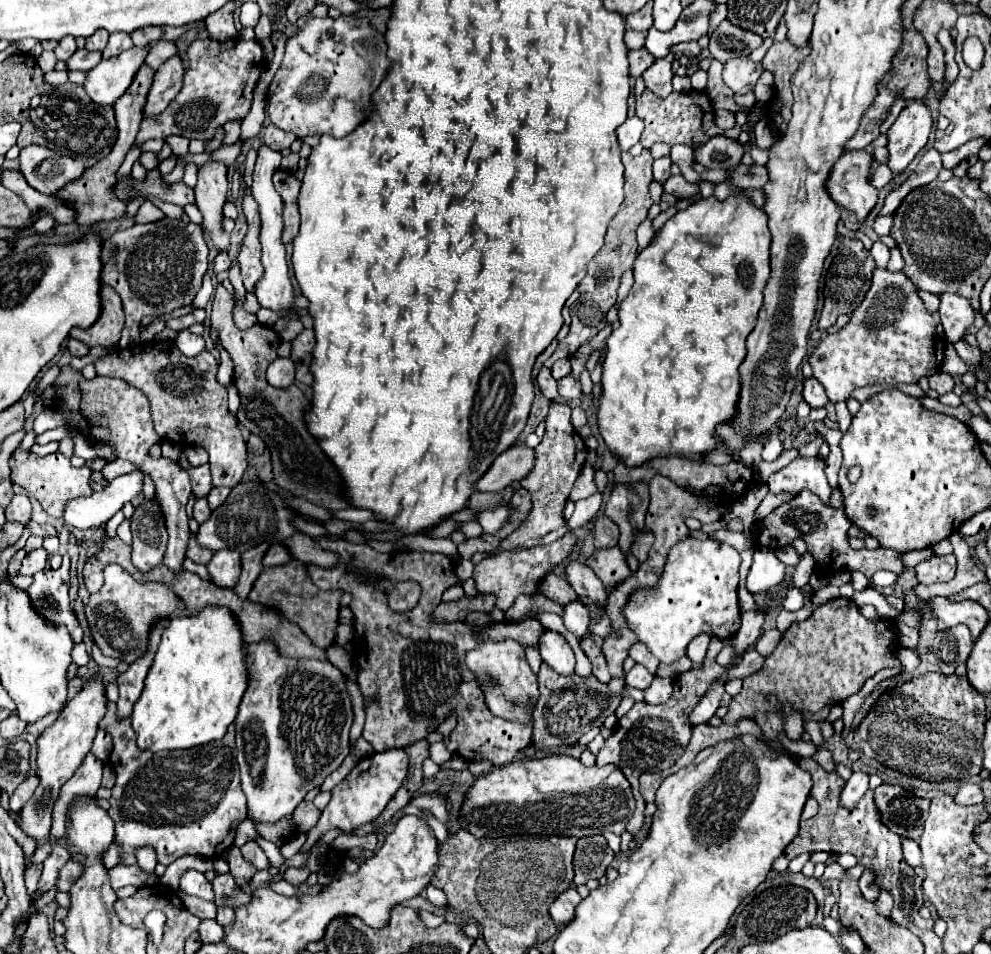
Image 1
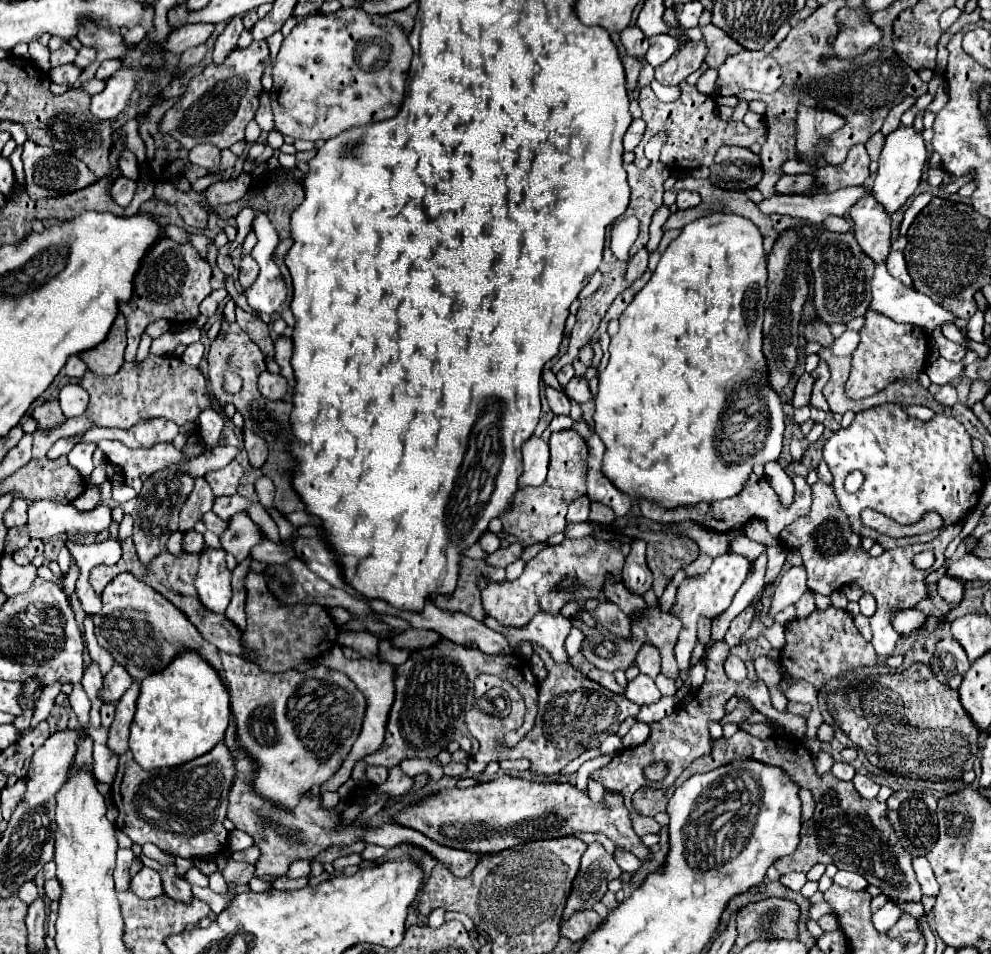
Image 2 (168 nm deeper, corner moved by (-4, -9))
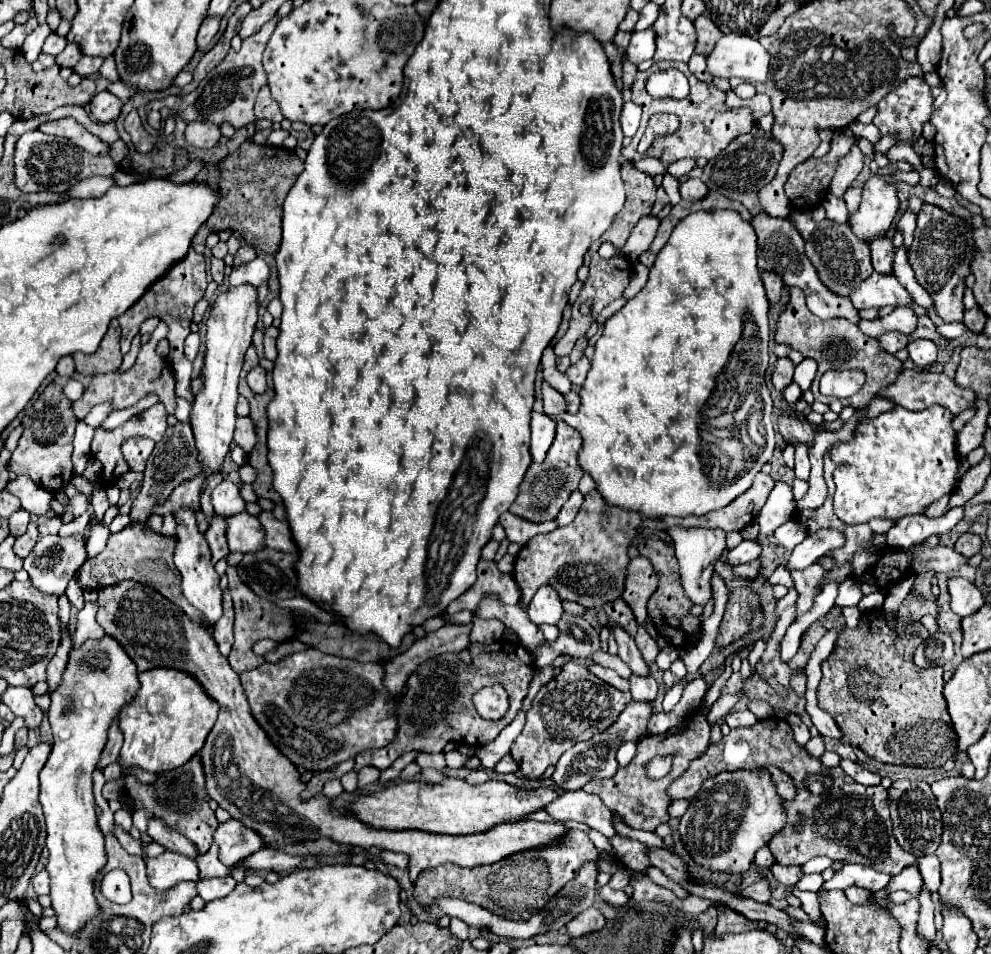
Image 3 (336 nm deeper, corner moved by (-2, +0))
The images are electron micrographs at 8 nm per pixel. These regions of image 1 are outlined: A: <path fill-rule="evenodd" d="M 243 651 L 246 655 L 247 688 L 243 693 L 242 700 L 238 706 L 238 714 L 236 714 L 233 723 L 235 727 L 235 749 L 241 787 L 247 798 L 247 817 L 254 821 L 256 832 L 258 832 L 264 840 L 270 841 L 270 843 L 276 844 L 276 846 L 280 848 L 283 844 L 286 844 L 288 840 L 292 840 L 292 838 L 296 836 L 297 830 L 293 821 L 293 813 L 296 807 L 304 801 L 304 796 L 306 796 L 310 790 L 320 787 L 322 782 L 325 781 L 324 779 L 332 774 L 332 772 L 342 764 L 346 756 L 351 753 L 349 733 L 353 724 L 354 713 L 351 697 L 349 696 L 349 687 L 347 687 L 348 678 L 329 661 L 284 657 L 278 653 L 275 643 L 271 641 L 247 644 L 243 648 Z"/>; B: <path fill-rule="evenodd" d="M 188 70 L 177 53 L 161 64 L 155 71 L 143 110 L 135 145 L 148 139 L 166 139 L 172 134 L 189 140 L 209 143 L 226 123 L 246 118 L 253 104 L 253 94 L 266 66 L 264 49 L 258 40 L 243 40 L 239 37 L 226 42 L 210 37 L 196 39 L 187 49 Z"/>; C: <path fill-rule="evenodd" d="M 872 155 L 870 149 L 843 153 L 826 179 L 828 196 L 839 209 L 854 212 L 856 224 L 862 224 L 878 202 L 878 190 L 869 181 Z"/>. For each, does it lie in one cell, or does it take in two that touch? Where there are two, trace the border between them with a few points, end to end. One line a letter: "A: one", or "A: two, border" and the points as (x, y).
A: two, border (292, 815), (285, 815), (280, 819), (270, 822), (254, 821)
B: two, border (185, 71), (181, 87), (166, 106), (155, 115), (143, 117)
C: one

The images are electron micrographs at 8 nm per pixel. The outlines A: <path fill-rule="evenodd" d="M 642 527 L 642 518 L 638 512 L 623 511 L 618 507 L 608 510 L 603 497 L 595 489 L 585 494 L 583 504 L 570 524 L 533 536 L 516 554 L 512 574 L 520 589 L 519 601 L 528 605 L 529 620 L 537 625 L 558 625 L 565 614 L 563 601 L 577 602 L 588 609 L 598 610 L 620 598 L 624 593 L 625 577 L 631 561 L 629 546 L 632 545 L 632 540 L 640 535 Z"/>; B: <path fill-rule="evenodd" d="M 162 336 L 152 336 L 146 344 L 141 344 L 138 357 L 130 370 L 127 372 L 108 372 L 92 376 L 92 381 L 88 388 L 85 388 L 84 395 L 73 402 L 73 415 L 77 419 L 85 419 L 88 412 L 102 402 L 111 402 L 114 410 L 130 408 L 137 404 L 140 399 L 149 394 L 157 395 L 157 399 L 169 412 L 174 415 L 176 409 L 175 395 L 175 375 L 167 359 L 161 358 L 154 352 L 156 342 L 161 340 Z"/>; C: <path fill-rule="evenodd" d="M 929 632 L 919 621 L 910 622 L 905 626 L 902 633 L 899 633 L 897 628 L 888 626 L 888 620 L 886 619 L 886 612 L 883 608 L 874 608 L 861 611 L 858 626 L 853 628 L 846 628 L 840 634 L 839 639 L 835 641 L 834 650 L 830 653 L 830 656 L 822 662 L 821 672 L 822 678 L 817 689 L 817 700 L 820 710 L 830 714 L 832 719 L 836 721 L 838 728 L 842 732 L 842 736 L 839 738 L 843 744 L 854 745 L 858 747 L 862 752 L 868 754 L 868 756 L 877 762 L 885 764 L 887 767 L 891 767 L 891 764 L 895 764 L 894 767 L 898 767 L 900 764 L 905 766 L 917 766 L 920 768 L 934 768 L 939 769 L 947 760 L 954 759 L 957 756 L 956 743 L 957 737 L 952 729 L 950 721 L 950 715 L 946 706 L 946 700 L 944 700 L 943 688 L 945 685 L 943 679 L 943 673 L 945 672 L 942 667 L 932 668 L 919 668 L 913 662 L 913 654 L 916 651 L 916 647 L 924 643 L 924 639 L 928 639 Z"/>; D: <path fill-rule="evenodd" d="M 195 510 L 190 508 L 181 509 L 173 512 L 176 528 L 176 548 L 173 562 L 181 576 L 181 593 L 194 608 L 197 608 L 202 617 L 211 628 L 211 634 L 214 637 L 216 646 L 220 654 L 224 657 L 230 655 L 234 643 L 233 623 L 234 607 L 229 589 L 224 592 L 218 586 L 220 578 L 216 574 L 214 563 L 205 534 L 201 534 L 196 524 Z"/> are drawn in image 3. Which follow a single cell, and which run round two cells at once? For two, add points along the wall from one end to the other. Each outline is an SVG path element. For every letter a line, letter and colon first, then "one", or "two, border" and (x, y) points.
A: two, border (562, 601), (554, 588), (547, 584), (543, 585), (532, 596), (528, 605)
B: one
C: one
D: two, border (223, 592), (221, 599), (222, 613), (212, 628)

